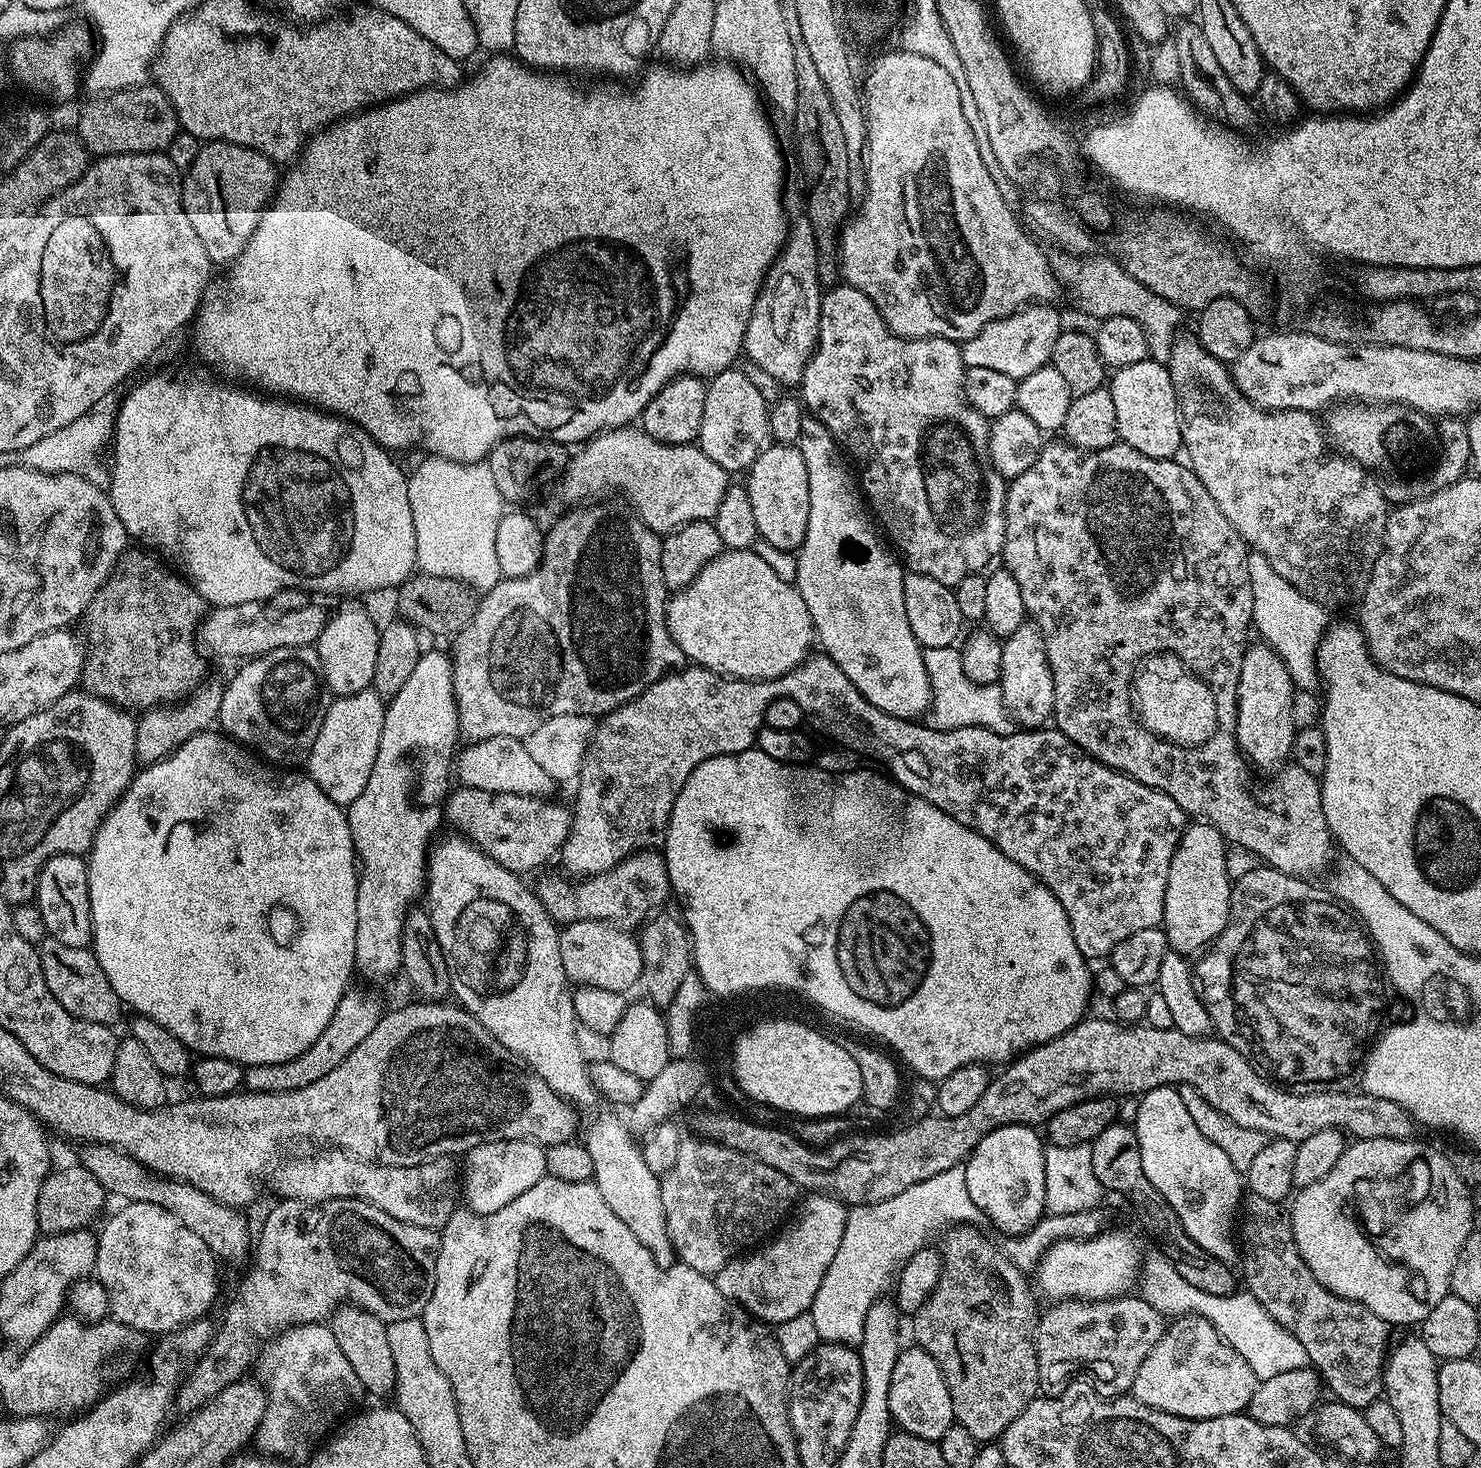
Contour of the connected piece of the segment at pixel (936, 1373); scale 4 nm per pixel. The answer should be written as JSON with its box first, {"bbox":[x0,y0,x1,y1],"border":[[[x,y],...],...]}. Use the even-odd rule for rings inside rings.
{"bbox":[890,1346,954,1441],"border":[[[919,1346],[905,1347],[901,1351],[898,1362],[894,1362],[894,1378],[890,1378],[890,1414],[897,1429],[914,1434],[918,1438],[940,1441],[954,1423],[952,1403],[948,1393],[948,1383],[944,1381],[942,1370],[930,1354],[926,1354]]]}

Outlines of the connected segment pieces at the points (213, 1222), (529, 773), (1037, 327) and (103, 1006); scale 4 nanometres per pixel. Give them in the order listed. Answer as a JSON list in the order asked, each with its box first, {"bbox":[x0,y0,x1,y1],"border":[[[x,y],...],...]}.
[{"bbox":[135,1179,249,1261],"border":[[[148,1179],[152,1180],[144,1180],[137,1186],[135,1199],[164,1207],[174,1218],[178,1218],[178,1222],[182,1222],[182,1226],[186,1226],[194,1234],[198,1234],[198,1238],[202,1238],[202,1242],[206,1242],[206,1246],[211,1250],[213,1256],[221,1261],[240,1260],[247,1248],[249,1251],[248,1224],[244,1221],[245,1213],[241,1209],[231,1208],[229,1204],[224,1204],[200,1188],[195,1188],[192,1184],[181,1180]]]},{"bbox":[455,735,554,796],"border":[[[495,735],[492,738],[471,741],[459,751],[455,771],[458,770],[459,783],[463,787],[486,790],[497,796],[539,796],[551,795],[554,782],[549,769],[538,764],[526,753],[519,737]]]},{"bbox":[961,302,1062,381],"border":[[[1032,302],[1011,312],[1009,316],[991,320],[974,338],[963,341],[961,356],[968,368],[998,370],[1019,381],[1034,370],[1045,367],[1051,361],[1054,342],[1059,338],[1062,325],[1060,316],[1048,302]]]},{"bbox":[38,935,122,1025],"border":[[[47,935],[40,941],[38,951],[46,986],[67,1012],[86,1022],[115,1025],[115,1020],[120,1016],[122,1001],[118,994],[114,994],[114,986],[110,986],[110,978],[106,978],[106,970],[102,970],[91,947],[65,946],[63,942]]]}]

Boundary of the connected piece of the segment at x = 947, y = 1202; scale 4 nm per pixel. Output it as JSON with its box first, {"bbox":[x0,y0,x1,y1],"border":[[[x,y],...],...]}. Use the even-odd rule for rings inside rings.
{"bbox":[810,1166,982,1345],"border":[[[960,1166],[942,1170],[942,1174],[934,1174],[934,1178],[918,1182],[918,1186],[910,1186],[910,1190],[894,1194],[894,1198],[886,1198],[886,1202],[855,1205],[848,1212],[838,1254],[834,1254],[830,1266],[824,1271],[822,1286],[818,1286],[818,1294],[810,1309],[821,1341],[829,1344],[859,1345],[870,1306],[874,1306],[874,1302],[887,1293],[884,1292],[887,1288],[889,1291],[893,1287],[894,1277],[904,1267],[905,1262],[920,1248],[925,1247],[935,1232],[940,1234],[957,1226],[976,1226],[981,1223],[979,1220],[982,1220],[982,1213],[978,1206],[974,1206],[970,1190],[966,1190],[966,1174]]]}

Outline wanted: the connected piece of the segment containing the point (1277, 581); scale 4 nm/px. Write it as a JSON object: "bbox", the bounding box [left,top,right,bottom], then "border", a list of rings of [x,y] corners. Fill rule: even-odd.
{"bbox":[1248,551,1330,689],"border":[[[1249,551],[1248,569],[1250,586],[1254,590],[1252,618],[1257,625],[1264,624],[1263,639],[1282,658],[1297,689],[1315,689],[1318,684],[1316,648],[1320,645],[1320,638],[1330,623],[1329,613],[1324,605],[1306,598],[1306,594],[1290,586],[1290,582],[1286,582],[1282,574],[1274,574],[1274,566],[1270,566],[1270,562],[1266,562],[1266,558],[1260,552]]]}

